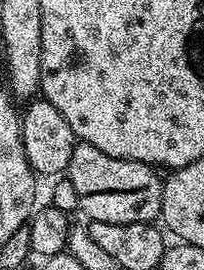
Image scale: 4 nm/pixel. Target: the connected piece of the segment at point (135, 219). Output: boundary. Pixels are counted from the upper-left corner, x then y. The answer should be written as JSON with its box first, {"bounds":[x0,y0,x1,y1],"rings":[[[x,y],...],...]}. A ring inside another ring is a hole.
{"bounds":[66,143,162,223],"rings":[[[78,143],[70,155],[66,179],[74,183],[78,191],[79,212],[85,213],[88,221],[102,223],[149,223],[160,217],[162,203],[162,177],[153,166],[143,165],[130,159],[114,159],[98,147]]]}

